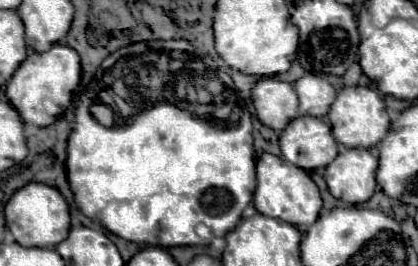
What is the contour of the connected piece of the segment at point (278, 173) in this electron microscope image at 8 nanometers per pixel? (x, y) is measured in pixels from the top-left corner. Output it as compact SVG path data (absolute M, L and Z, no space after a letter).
M261 154L257 160L257 188L255 188L255 208L271 218L279 218L293 226L309 226L317 220L321 210L321 196L317 184L309 178L305 170L285 162L273 154Z

